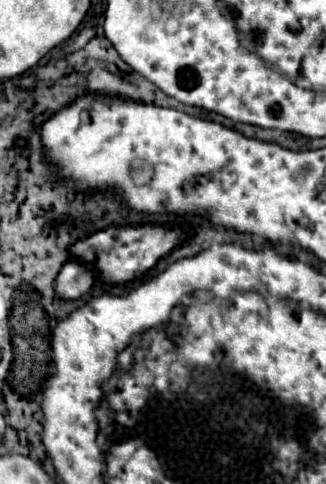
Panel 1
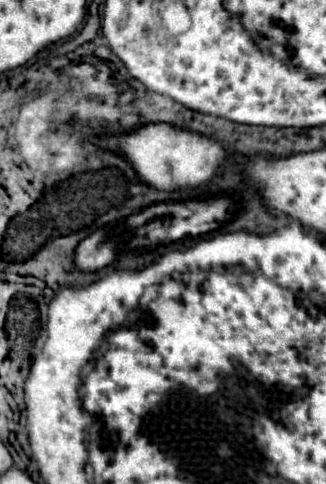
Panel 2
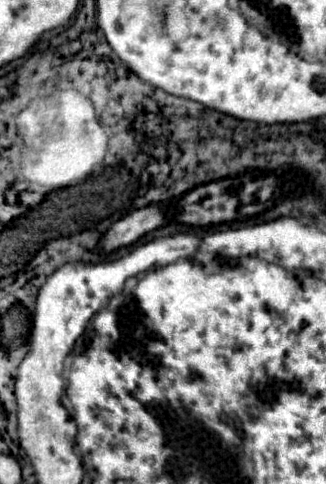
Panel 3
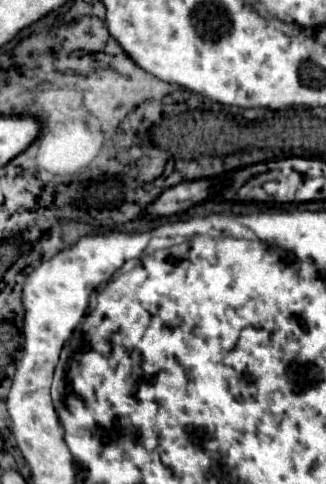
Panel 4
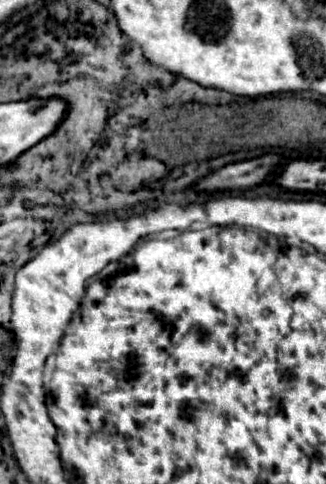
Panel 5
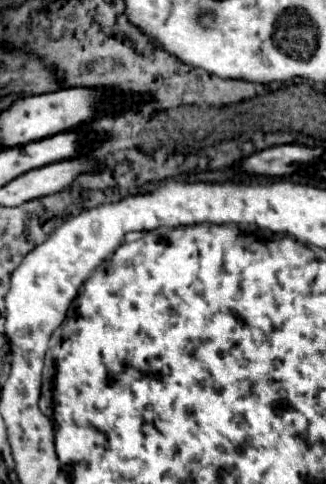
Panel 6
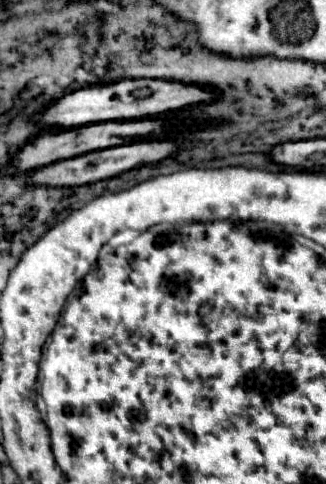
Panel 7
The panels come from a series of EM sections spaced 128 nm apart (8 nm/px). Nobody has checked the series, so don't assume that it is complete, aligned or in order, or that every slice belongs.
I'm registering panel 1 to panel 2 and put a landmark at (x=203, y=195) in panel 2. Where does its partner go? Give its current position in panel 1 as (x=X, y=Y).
(x=203, y=193)

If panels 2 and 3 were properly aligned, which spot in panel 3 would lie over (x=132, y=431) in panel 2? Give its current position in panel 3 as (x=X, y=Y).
(x=134, y=429)

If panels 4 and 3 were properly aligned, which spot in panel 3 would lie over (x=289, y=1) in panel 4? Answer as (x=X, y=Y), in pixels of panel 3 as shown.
(x=290, y=0)

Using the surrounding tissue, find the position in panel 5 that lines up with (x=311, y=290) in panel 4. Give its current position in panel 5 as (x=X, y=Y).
(x=310, y=288)

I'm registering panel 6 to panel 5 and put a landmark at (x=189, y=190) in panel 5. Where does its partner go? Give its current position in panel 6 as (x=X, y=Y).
(x=187, y=189)

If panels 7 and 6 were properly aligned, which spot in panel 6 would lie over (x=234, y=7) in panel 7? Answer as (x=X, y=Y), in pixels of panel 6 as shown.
(x=234, y=7)

